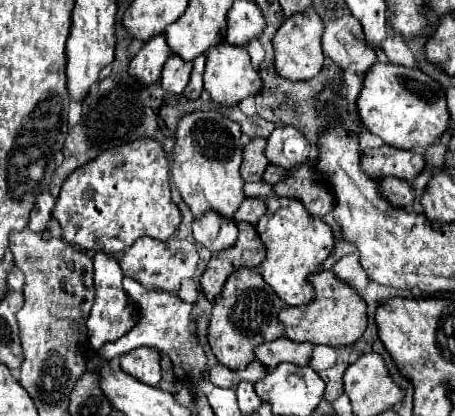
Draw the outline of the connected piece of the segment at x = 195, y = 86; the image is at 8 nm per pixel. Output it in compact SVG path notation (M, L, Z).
M204 55L196 57L196 61L192 61L192 77L188 83L188 89L184 89L184 97L186 99L198 99L200 91L202 91L202 73L204 73Z

